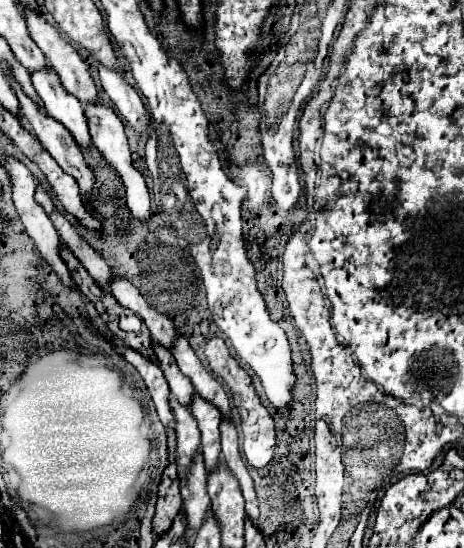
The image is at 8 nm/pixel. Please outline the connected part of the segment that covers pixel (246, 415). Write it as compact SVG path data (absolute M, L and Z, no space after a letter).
M211 338L205 346L205 356L207 356L207 362L209 362L209 368L219 376L223 378L223 382L229 386L231 394L233 394L233 404L235 408L239 410L239 416L241 416L241 428L243 428L243 452L245 452L245 458L251 466L255 468L263 468L267 466L267 462L271 460L273 456L273 446L275 446L275 426L273 426L273 418L271 414L263 408L263 404L259 402L259 396L251 384L251 378L249 374L235 362L235 358L229 354L227 350L227 344L221 340L221 338Z

